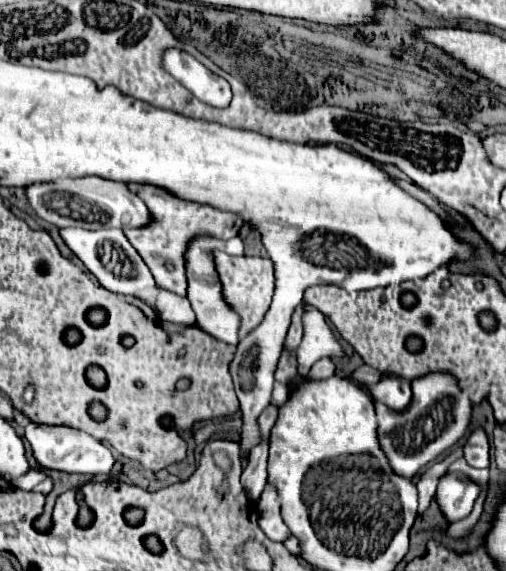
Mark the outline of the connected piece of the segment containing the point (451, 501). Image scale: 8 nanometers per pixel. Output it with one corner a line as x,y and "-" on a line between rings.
449,472
445,474
445,478
441,478
435,500
443,516
449,522
457,522
471,514
479,494
481,494
481,488
471,478
457,472

